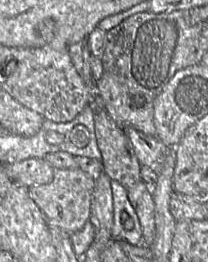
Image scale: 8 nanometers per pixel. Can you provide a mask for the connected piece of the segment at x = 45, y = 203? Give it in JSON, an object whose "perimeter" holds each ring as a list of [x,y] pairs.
{"perimeter":[[[77,167],[55,170],[54,178],[50,183],[32,186],[28,188],[28,192],[42,211],[48,224],[60,227],[67,233],[75,233],[90,222],[94,186],[94,179]]]}

